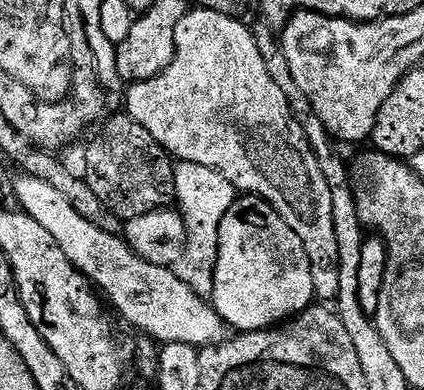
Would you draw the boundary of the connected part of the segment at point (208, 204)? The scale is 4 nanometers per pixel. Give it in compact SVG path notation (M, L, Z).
M178 162L175 165L174 198L186 225L186 242L183 244L179 259L172 265L172 269L178 274L180 280L201 296L210 296L214 293L214 269L218 263L220 224L228 208L232 208L235 197L236 191L233 184L224 180L220 172L204 164Z

